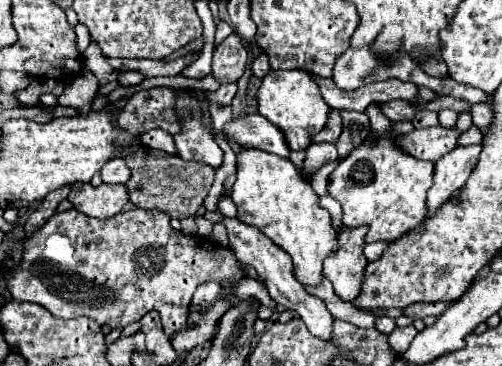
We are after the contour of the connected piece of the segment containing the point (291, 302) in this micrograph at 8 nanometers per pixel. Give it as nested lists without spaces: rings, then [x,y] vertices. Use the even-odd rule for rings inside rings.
[[[224,217],[222,223],[226,225],[228,229],[228,237],[230,237],[230,245],[234,247],[234,255],[240,263],[244,265],[250,265],[258,271],[258,277],[264,279],[264,285],[270,293],[270,297],[278,303],[278,305],[284,305],[286,309],[290,311],[296,311],[298,317],[306,323],[308,331],[322,339],[322,341],[332,341],[334,339],[334,333],[332,333],[332,315],[330,311],[326,309],[324,301],[310,295],[294,277],[292,273],[292,261],[290,261],[290,255],[288,253],[282,253],[282,249],[278,249],[272,241],[266,241],[266,237],[262,237],[262,233],[258,233],[258,229],[250,229],[250,225],[242,225],[242,221],[238,219],[230,219],[230,217]]]

